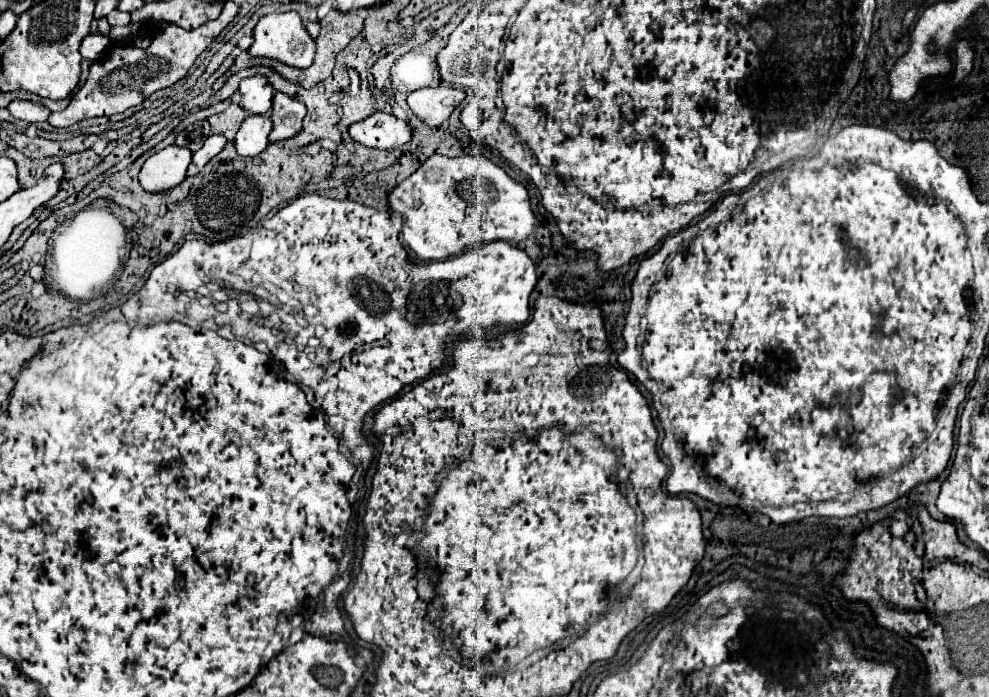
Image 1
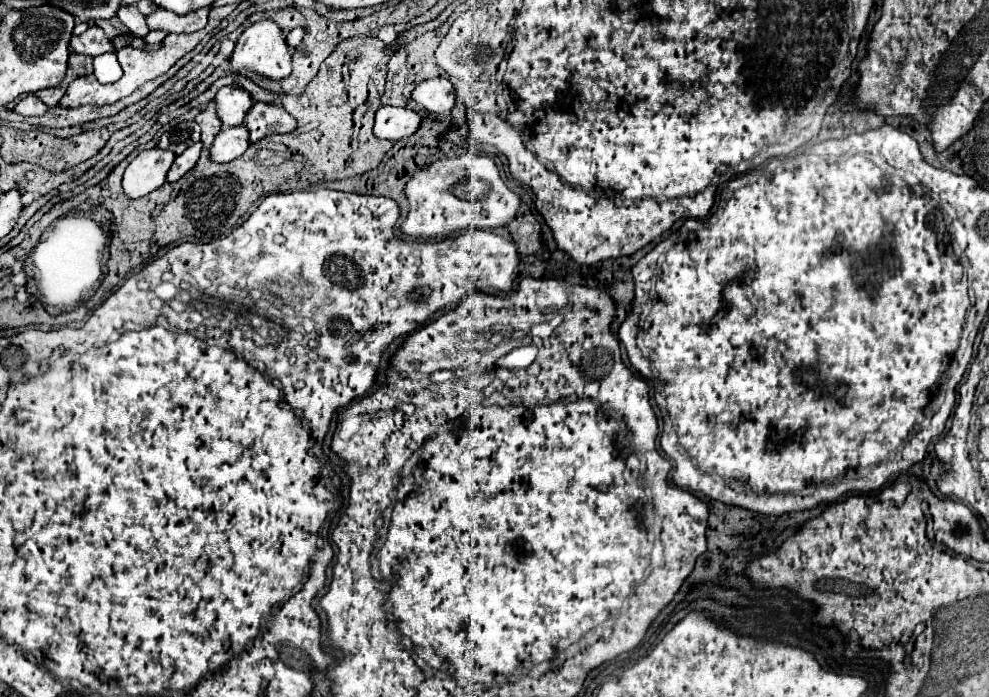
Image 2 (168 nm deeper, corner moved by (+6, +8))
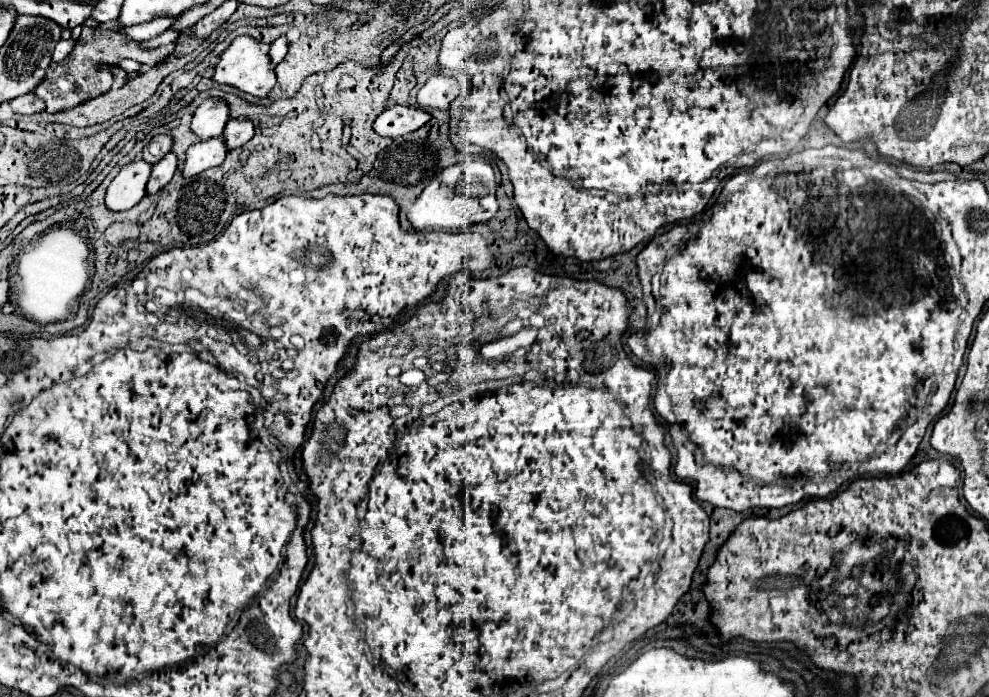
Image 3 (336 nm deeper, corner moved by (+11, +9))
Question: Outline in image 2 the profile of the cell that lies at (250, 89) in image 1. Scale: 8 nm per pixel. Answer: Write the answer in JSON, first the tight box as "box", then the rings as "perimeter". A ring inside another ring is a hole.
{"box":[215,85,253,127],"perimeter":[[[237,85],[233,87],[223,87],[215,95],[215,109],[217,117],[223,125],[227,127],[237,127],[243,125],[247,111],[253,107],[253,101],[249,93]]]}

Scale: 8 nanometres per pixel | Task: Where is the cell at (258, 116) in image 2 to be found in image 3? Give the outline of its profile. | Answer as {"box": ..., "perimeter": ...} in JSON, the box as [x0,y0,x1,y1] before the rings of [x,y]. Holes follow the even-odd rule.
{"box":[224,118,256,148],"perimeter":[[[232,118],[228,126],[224,128],[224,138],[228,140],[228,148],[240,148],[244,146],[256,132],[256,126],[252,120],[246,118]]]}

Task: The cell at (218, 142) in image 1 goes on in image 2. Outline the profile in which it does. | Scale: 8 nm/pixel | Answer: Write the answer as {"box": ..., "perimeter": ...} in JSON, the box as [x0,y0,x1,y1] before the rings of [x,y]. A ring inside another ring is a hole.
{"box":[167,143,203,183],"perimeter":[[[193,143],[191,147],[187,147],[181,155],[175,157],[173,161],[173,167],[169,169],[169,175],[167,175],[167,181],[173,183],[173,181],[179,181],[199,159],[199,153],[203,149],[203,143]]]}

